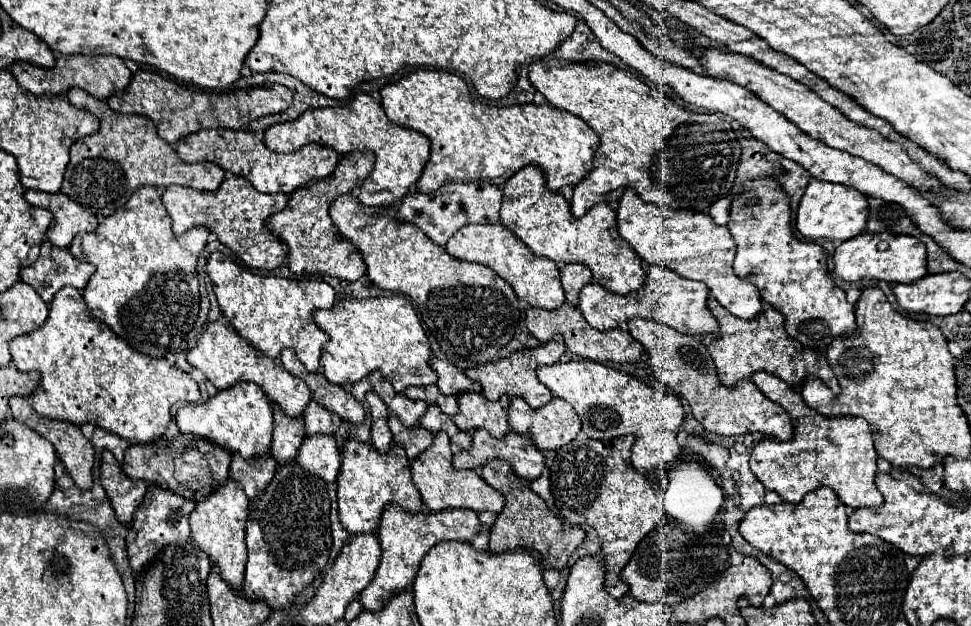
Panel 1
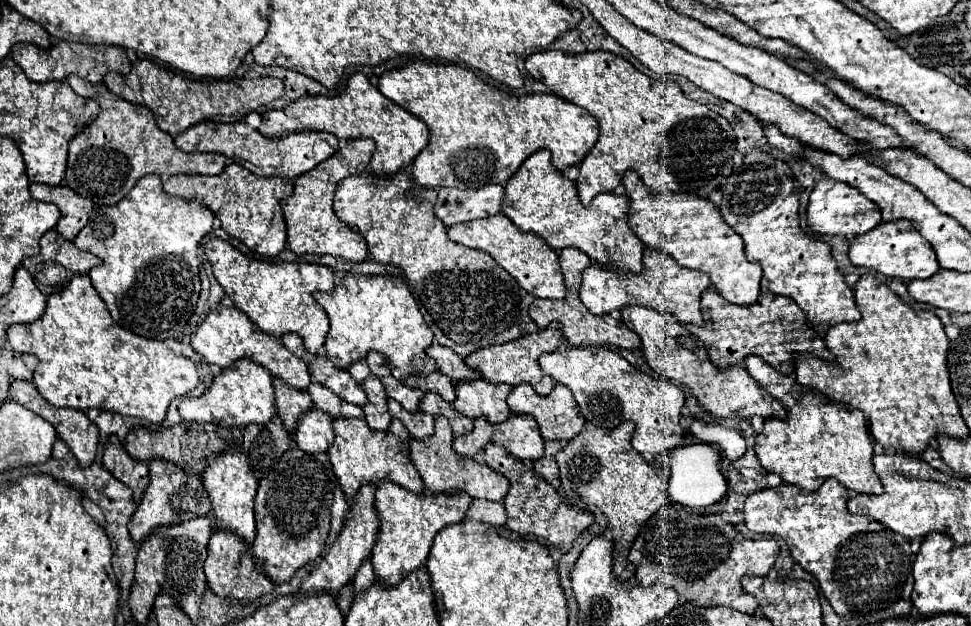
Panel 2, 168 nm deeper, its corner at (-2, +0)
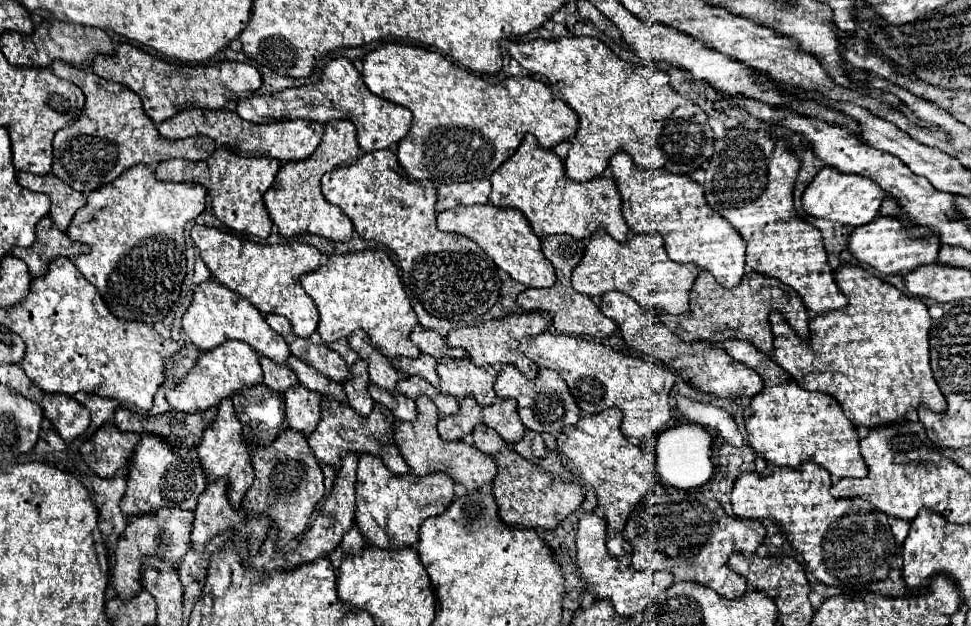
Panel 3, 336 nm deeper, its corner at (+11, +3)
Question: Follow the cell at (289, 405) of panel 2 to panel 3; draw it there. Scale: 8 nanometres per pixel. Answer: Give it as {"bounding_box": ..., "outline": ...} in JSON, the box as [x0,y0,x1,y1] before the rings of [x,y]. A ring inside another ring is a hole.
{"bounding_box":[260,357,298,393],"outline":[[[260,357],[260,365],[262,365],[262,371],[264,371],[264,383],[270,389],[284,393],[290,387],[298,385],[298,379],[294,377],[294,373],[286,365],[278,365],[278,363],[274,363],[266,357]]]}

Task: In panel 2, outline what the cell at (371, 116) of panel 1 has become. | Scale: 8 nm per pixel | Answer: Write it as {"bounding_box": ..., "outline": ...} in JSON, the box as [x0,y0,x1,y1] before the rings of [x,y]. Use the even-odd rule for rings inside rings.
{"bounding_box":[259,72,429,176],"outline":[[[355,72],[347,80],[347,88],[337,96],[303,96],[281,110],[263,112],[261,118],[263,122],[259,126],[259,132],[269,138],[281,138],[303,130],[325,130],[335,134],[339,140],[363,136],[373,138],[375,152],[371,156],[371,170],[375,176],[399,172],[401,168],[411,164],[429,142],[427,124],[419,120],[415,114],[403,110],[399,104],[385,98],[375,86],[371,86],[367,76],[361,72]]]}

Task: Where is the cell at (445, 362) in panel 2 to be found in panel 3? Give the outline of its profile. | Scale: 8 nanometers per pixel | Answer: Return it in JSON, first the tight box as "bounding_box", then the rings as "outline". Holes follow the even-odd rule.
{"bounding_box":[410,327,468,359],"outline":[[[416,327],[410,335],[412,343],[422,351],[422,353],[428,353],[436,359],[466,359],[468,353],[464,349],[454,349],[450,347],[436,331],[428,331],[428,329],[422,329],[422,327]]]}

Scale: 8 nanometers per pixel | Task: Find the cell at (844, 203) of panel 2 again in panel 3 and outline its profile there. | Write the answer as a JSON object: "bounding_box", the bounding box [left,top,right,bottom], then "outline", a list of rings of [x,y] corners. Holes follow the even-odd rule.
{"bounding_box":[802,167,882,227],"outline":[[[824,167],[814,181],[806,187],[804,195],[802,195],[802,209],[818,219],[826,219],[826,221],[836,221],[842,225],[850,225],[850,227],[860,227],[870,223],[872,219],[876,219],[880,203],[882,203],[882,189],[878,189],[878,185],[874,185],[874,181],[870,181],[868,177],[862,175],[846,175],[840,173],[838,169],[830,169]]]}

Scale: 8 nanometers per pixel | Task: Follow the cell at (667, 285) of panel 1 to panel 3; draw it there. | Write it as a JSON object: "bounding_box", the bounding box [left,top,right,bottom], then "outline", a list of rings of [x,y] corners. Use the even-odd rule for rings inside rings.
{"bounding_box":[572,231,696,315],"outline":[[[596,231],[590,237],[584,257],[572,271],[572,287],[588,297],[602,297],[608,291],[620,291],[636,299],[642,307],[658,309],[670,315],[682,315],[688,309],[688,293],[696,277],[696,265],[678,265],[668,259],[660,233],[632,235],[620,245],[610,235],[606,235],[606,231]]]}

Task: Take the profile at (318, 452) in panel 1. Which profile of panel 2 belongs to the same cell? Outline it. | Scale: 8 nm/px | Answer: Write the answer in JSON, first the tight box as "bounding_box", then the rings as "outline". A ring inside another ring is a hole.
{"bounding_box":[295,408,333,452],"outline":[[[317,408],[305,412],[295,428],[295,444],[303,452],[327,452],[333,436],[333,418]]]}

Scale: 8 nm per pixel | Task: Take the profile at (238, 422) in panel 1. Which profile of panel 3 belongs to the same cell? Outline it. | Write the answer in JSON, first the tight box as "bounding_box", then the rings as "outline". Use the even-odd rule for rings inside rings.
{"bounding_box":[166,341,262,413],"outline":[[[226,341],[202,353],[194,369],[178,383],[178,387],[166,393],[166,401],[176,411],[198,413],[198,411],[206,411],[208,407],[218,407],[222,399],[232,397],[240,389],[256,387],[258,383],[262,383],[262,369],[256,351],[242,341]]]}

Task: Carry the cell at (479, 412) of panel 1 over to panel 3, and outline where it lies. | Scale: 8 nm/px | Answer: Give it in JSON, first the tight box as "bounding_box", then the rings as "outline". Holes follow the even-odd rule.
{"bounding_box":[438,359,498,407],"outline":[[[440,359],[438,375],[440,375],[440,391],[458,401],[462,401],[468,395],[474,395],[478,405],[486,407],[498,399],[498,395],[492,389],[496,381],[494,367],[476,367],[470,359],[462,361]]]}

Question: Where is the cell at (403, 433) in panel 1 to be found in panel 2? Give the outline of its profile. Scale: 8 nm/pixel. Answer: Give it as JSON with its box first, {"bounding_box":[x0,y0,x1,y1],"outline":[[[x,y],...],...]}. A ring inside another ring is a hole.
{"bounding_box":[387,398,435,438],"outline":[[[391,398],[387,400],[387,406],[389,406],[389,414],[393,418],[399,418],[407,426],[407,430],[411,432],[413,438],[431,436],[433,420],[435,420],[431,414],[427,414],[427,412],[407,412],[399,402],[395,402]]]}

